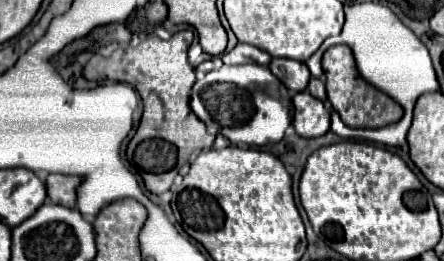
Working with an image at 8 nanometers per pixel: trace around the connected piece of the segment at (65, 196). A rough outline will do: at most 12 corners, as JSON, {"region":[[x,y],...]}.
{"region":[[50,174],[50,202],[74,208],[80,176]]}

